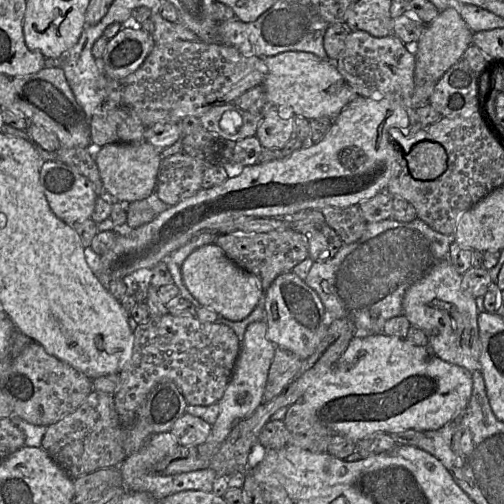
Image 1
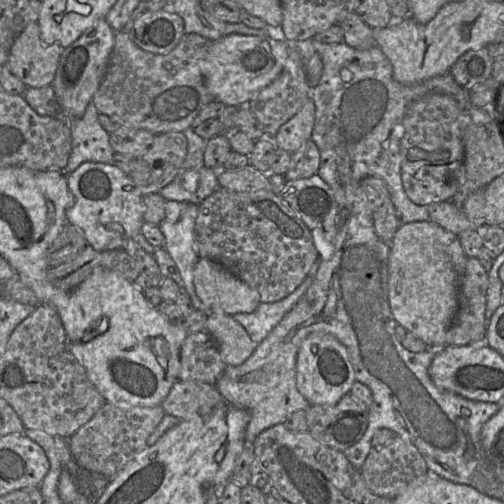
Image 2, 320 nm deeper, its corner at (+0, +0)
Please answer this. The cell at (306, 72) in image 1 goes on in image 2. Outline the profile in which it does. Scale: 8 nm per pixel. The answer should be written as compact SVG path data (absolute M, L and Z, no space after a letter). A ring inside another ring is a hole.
M230 34L218 40L209 41L204 49L204 57L199 59L199 67L214 100L225 106L241 106L248 104L280 75L287 57L286 40L276 40L269 36Z

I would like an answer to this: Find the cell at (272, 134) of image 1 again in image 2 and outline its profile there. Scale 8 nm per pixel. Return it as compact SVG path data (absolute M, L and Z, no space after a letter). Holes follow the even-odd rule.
M308 99L302 108L284 123L273 138L276 148L291 154L312 138L315 121L315 104Z

